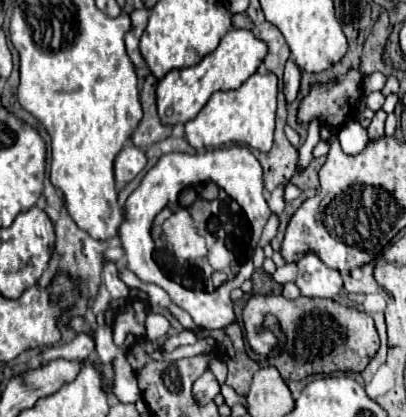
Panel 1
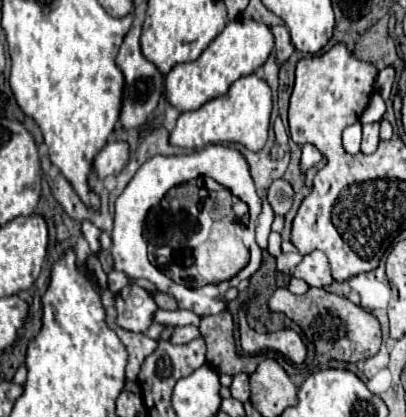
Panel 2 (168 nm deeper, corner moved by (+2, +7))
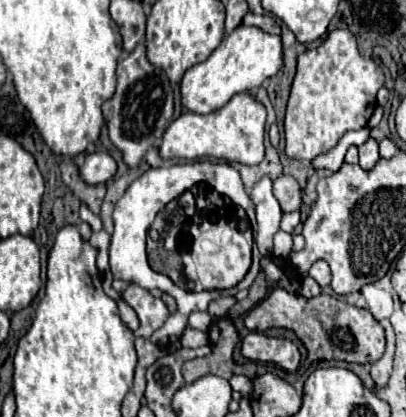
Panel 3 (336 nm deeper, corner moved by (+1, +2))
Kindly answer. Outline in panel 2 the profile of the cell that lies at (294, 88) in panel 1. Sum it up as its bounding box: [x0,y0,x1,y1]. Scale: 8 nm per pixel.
[271,25,293,63]

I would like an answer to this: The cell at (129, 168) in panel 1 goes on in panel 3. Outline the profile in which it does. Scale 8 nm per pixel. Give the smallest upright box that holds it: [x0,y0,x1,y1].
[80,152,116,184]

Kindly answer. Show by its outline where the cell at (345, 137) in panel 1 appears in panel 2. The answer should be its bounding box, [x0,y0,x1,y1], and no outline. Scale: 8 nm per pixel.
[343,121,361,155]

